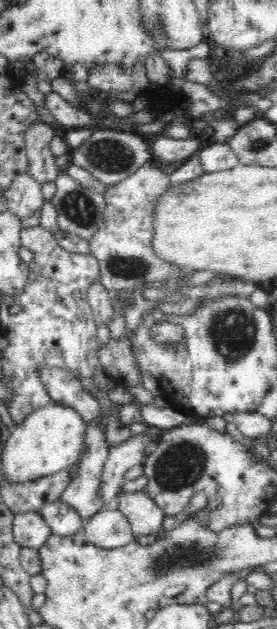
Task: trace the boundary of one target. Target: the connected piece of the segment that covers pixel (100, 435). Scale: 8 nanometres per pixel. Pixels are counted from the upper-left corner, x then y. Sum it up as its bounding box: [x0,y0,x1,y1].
[60,423,110,520]

